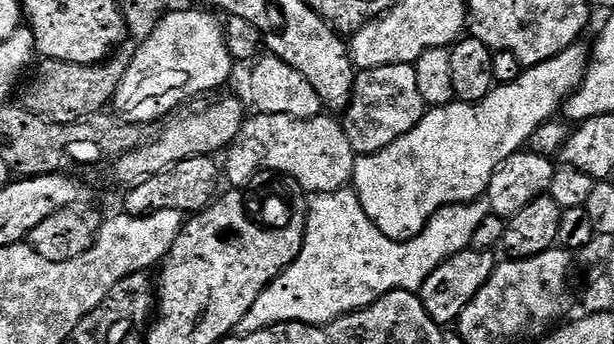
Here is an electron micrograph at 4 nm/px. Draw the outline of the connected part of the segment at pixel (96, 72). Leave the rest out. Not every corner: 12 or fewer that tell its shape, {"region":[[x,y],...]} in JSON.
{"region":[[134,58],[101,65],[42,59],[21,104],[71,125],[114,100]]}

